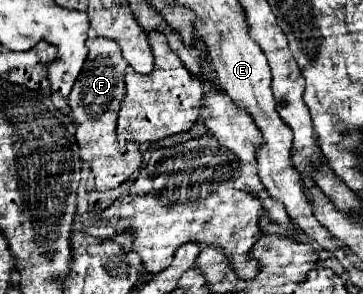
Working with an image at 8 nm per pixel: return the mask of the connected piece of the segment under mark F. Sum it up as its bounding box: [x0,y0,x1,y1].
[69,37,127,113]

